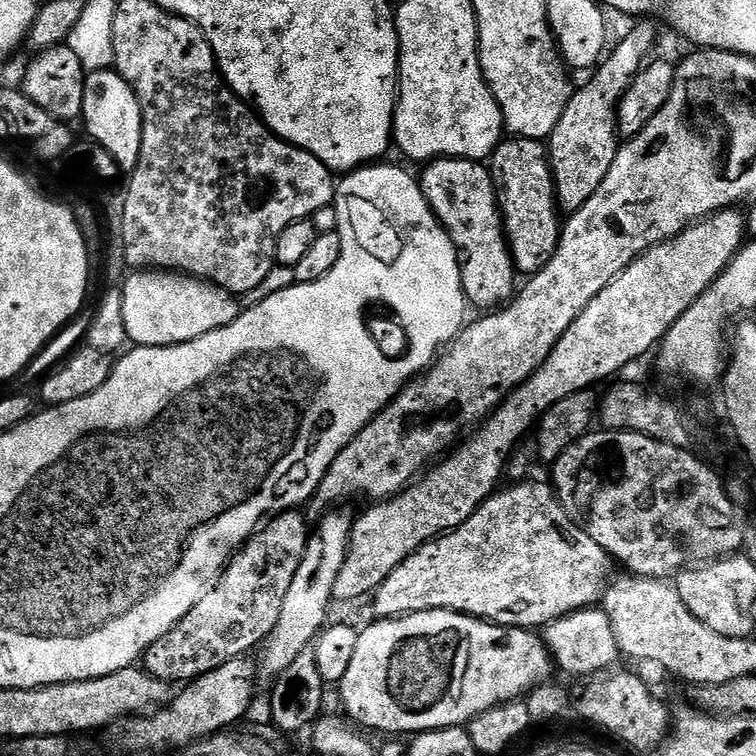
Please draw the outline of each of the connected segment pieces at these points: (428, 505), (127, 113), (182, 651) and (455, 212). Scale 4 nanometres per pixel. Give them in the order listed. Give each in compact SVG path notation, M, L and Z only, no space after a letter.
M726 208L713 216L706 216L695 224L689 224L671 240L662 240L642 253L633 264L626 266L626 270L622 270L622 274L618 274L618 278L614 278L614 282L610 282L610 286L606 286L606 290L602 290L602 294L597 294L591 300L590 306L586 306L586 310L582 310L578 318L574 318L574 326L570 326L570 330L566 330L566 334L558 338L558 346L554 346L550 358L546 358L546 362L538 366L529 380L519 384L493 410L491 416L467 437L468 441L465 439L459 446L453 447L435 465L436 469L433 467L427 475L409 484L404 491L368 506L372 508L366 509L364 516L357 515L348 543L346 562L342 562L342 574L338 574L338 582L334 582L333 601L371 597L382 586L382 582L386 582L388 575L402 562L406 562L406 558L410 558L410 554L414 554L423 544L437 536L445 535L460 524L465 524L480 509L481 504L497 491L496 483L509 467L510 457L517 451L516 443L528 431L529 435L537 427L540 417L549 408L570 398L570 394L595 389L595 384L600 384L603 380L611 381L616 378L611 376L618 375L627 364L642 359L651 348L653 351L670 330L670 326L678 322L678 318L682 318L686 310L690 310L692 303L727 270L728 264L740 251L746 240L746 216L740 212L743 211Z
M112 68L89 72L84 78L84 97L82 98L82 125L89 132L91 139L118 162L121 173L131 174L138 166L142 150L142 106L119 72Z
M293 510L281 512L271 517L267 526L261 527L256 535L236 553L228 562L220 580L210 594L186 618L182 618L158 642L154 642L142 657L144 671L154 678L169 682L191 682L202 674L210 674L218 670L218 666L226 666L226 662L239 660L251 648L259 649L267 641L268 635L278 626L278 618L282 614L282 605L286 603L286 594L290 586L294 586L294 574L298 574L298 566L302 566L302 558L306 554L306 546L310 539L310 528L304 521L303 511Z
M441 158L427 165L424 173L419 173L420 189L428 199L432 213L438 217L441 226L447 230L454 242L460 258L460 286L462 295L469 305L480 310L496 310L507 305L517 291L518 273L512 262L512 251L508 248L508 238L504 234L504 217L496 200L496 187L491 171L483 163L459 158Z

